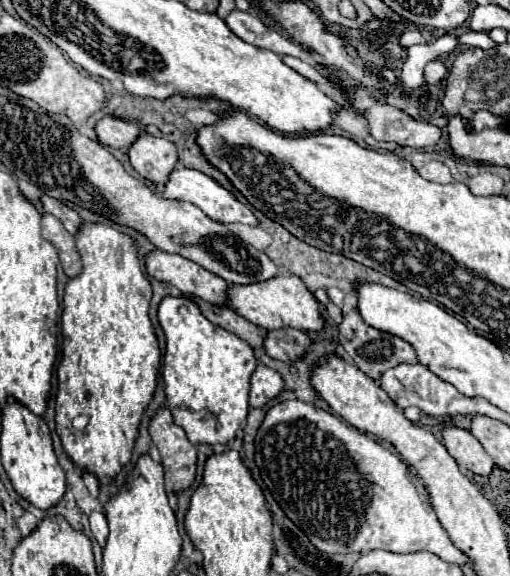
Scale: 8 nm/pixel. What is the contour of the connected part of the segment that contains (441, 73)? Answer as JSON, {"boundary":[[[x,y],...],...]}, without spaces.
{"boundary":[[[438,60],[430,62],[430,64],[426,66],[426,70],[424,70],[424,82],[426,82],[428,86],[438,84],[444,76],[446,76],[446,66],[444,66],[442,62],[438,62]]]}

